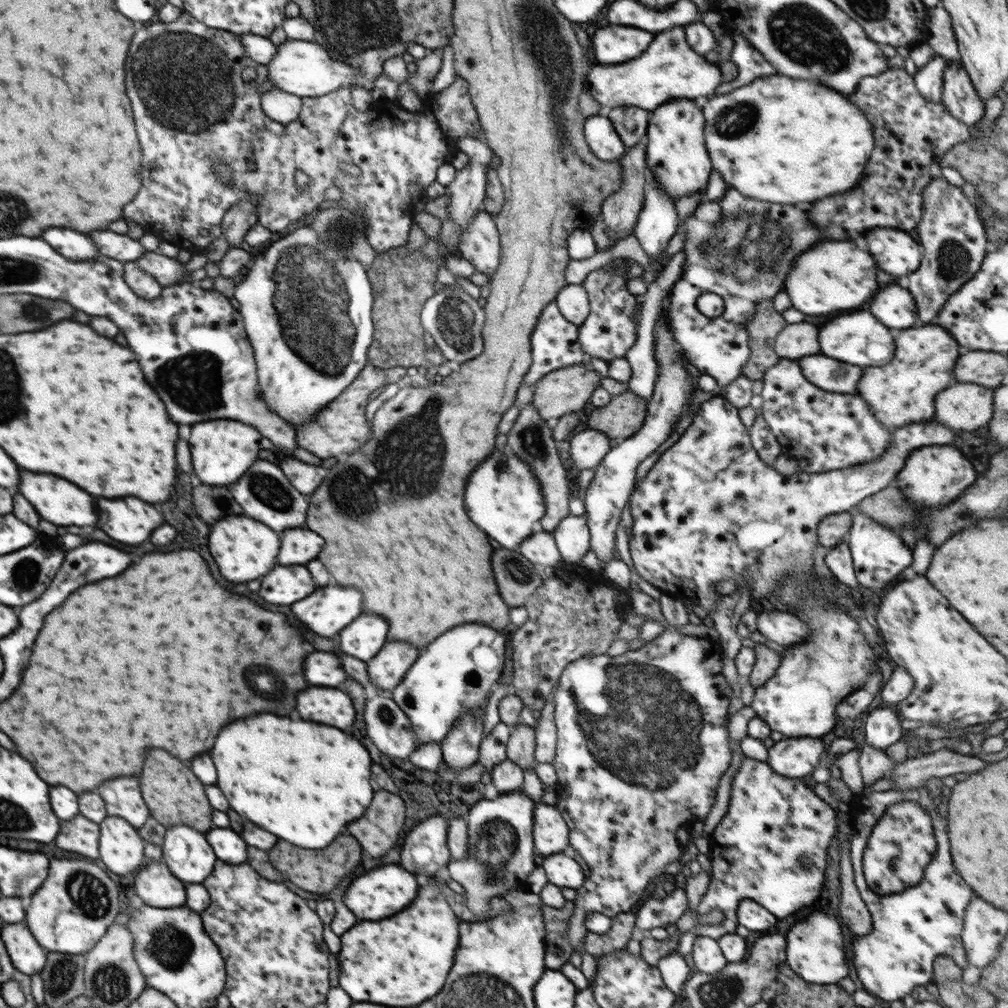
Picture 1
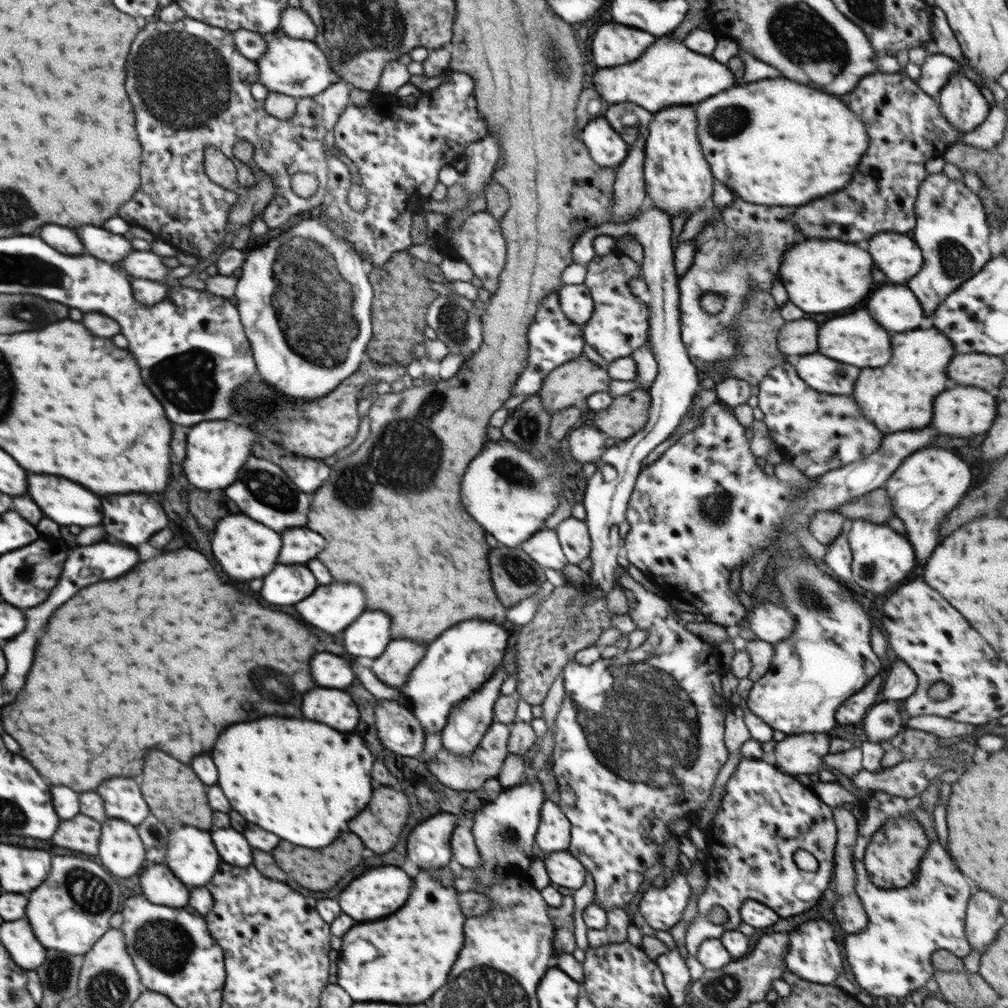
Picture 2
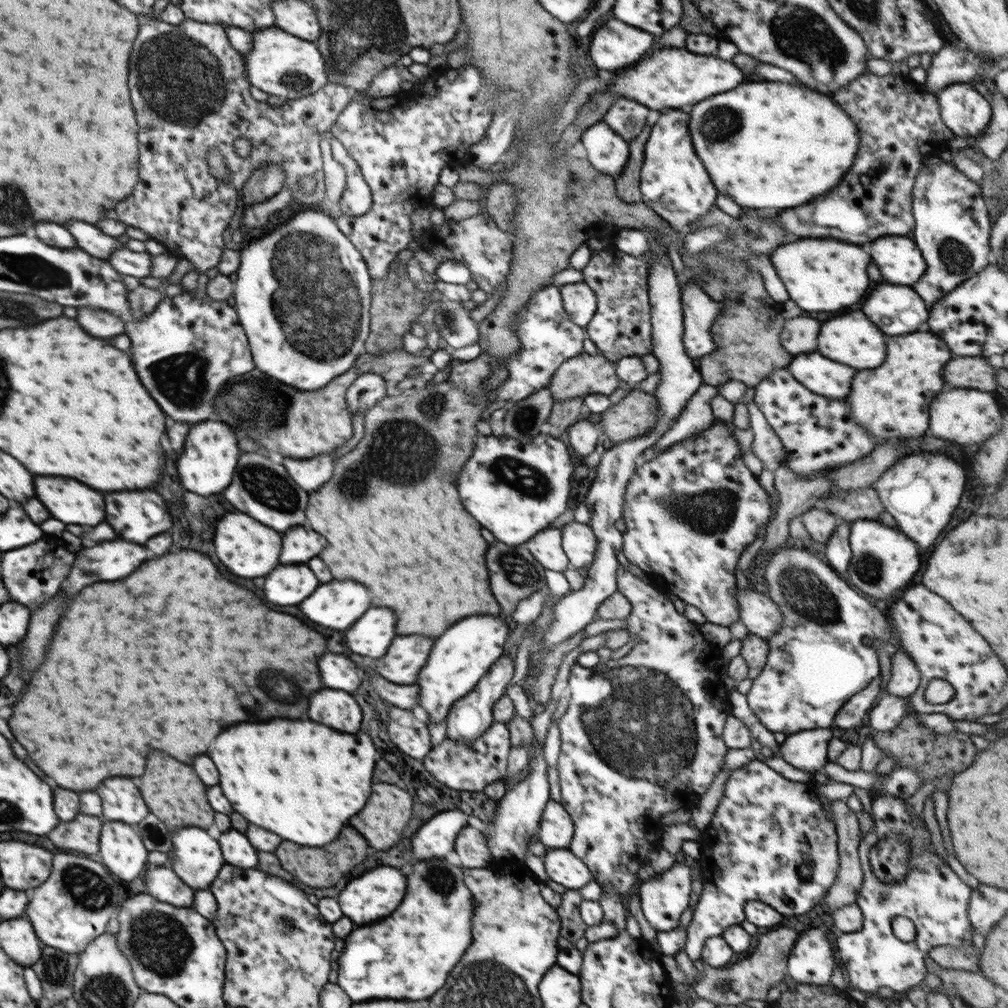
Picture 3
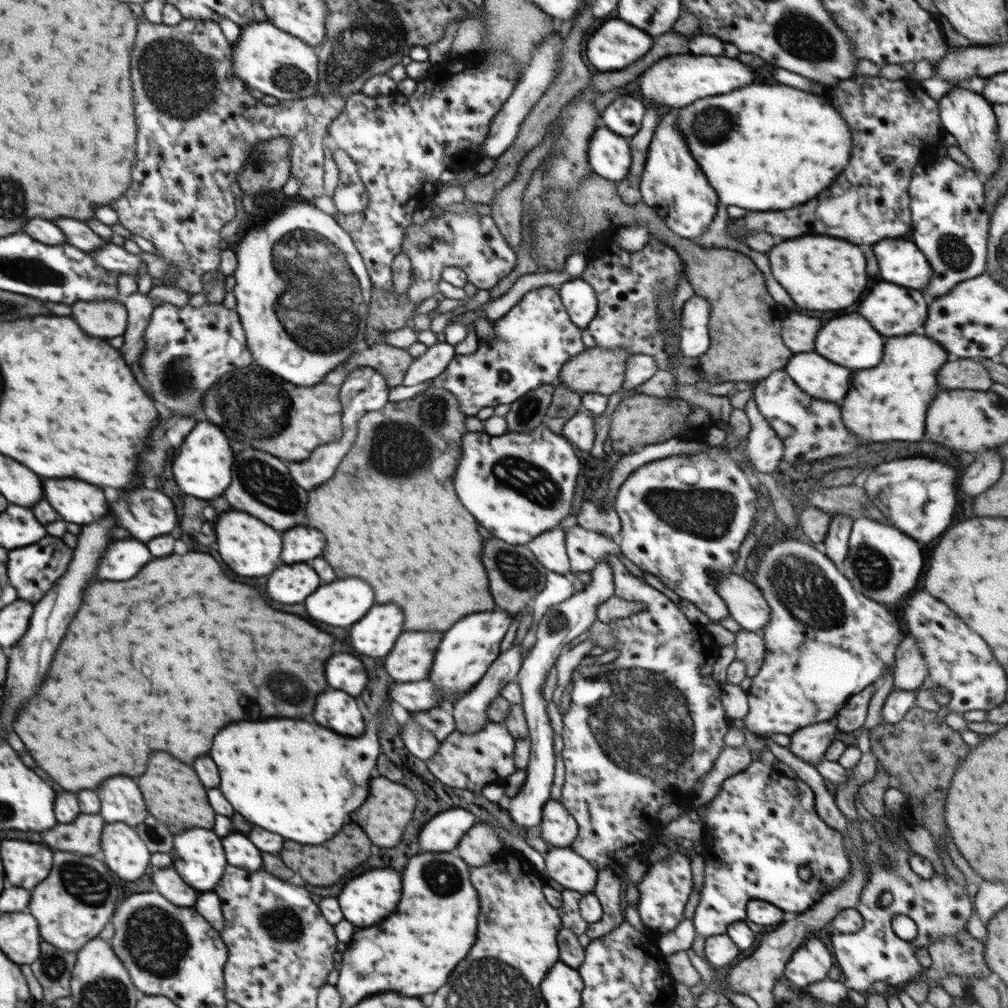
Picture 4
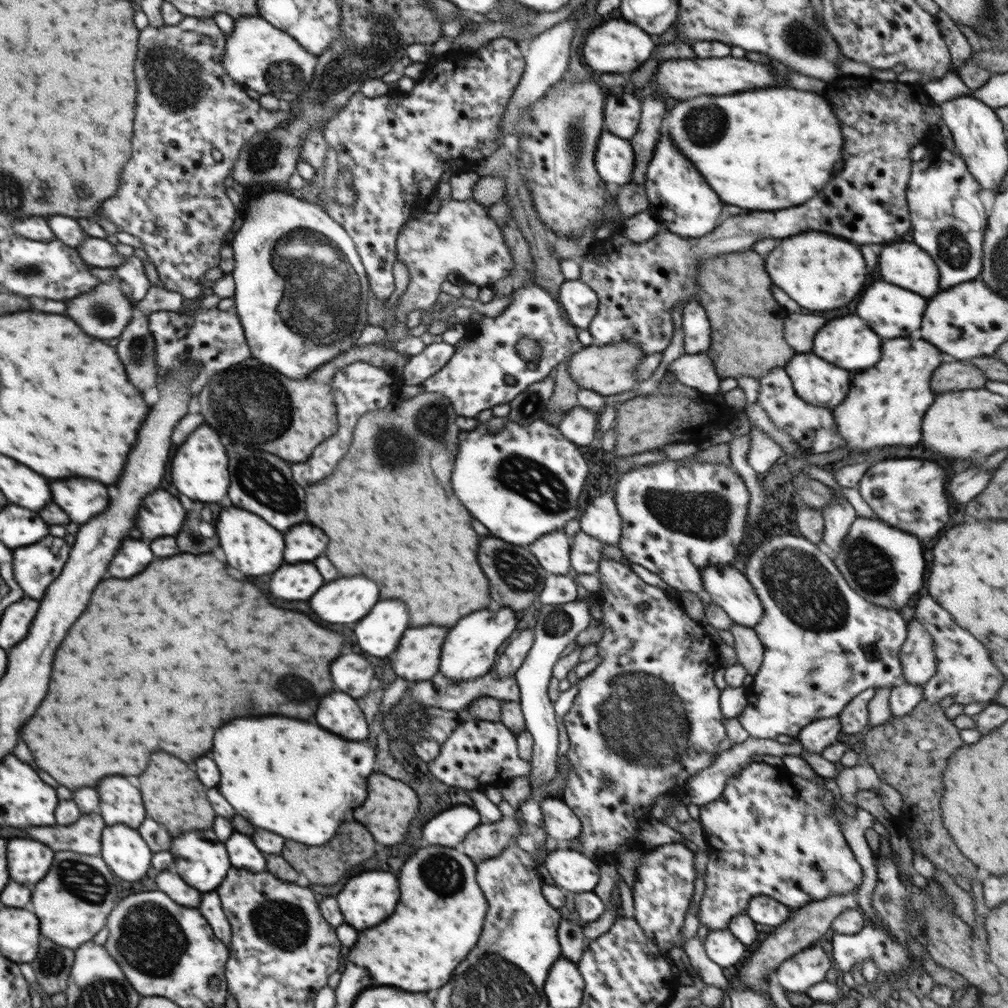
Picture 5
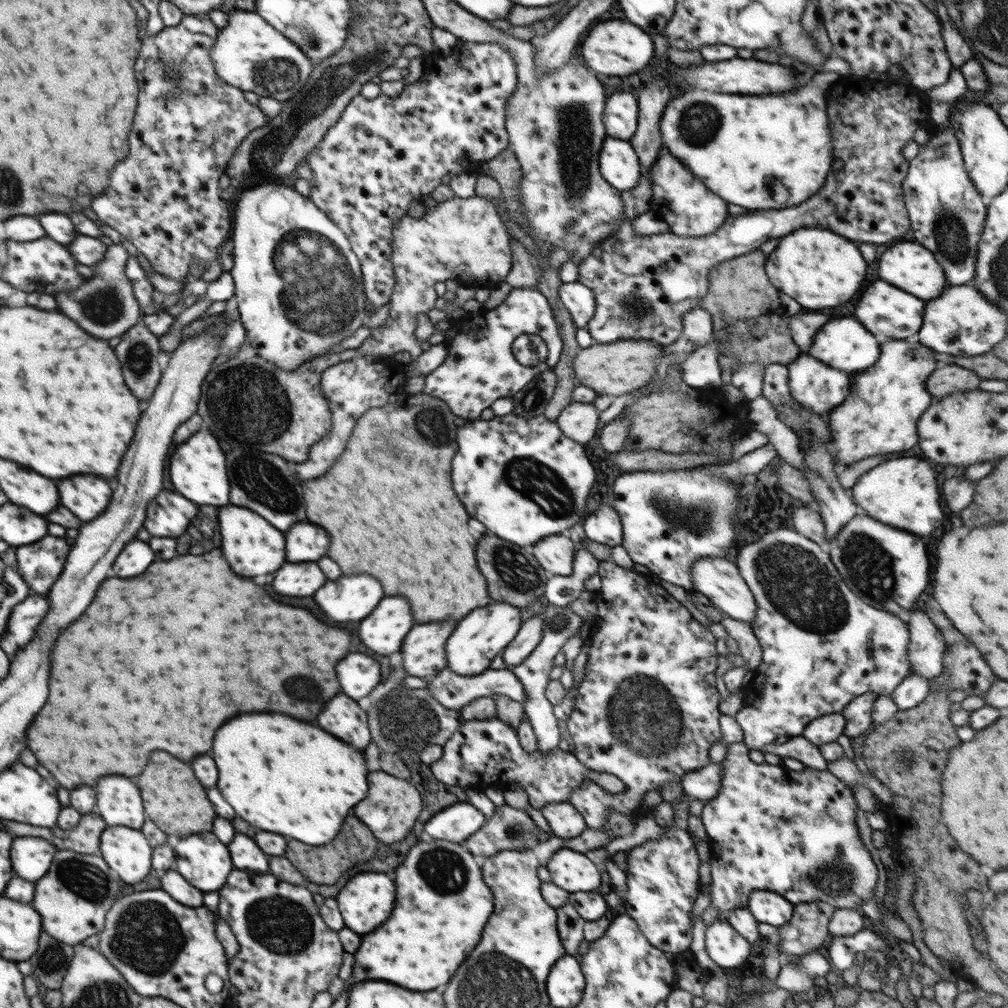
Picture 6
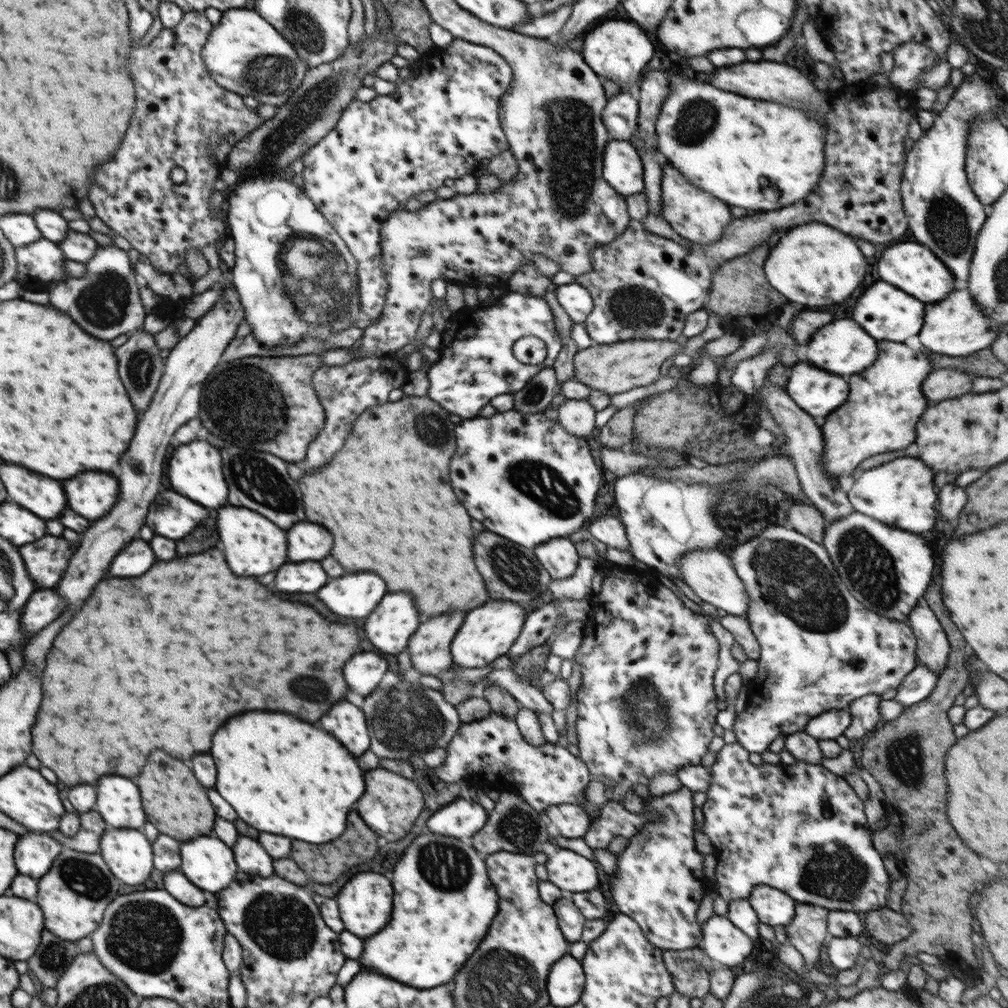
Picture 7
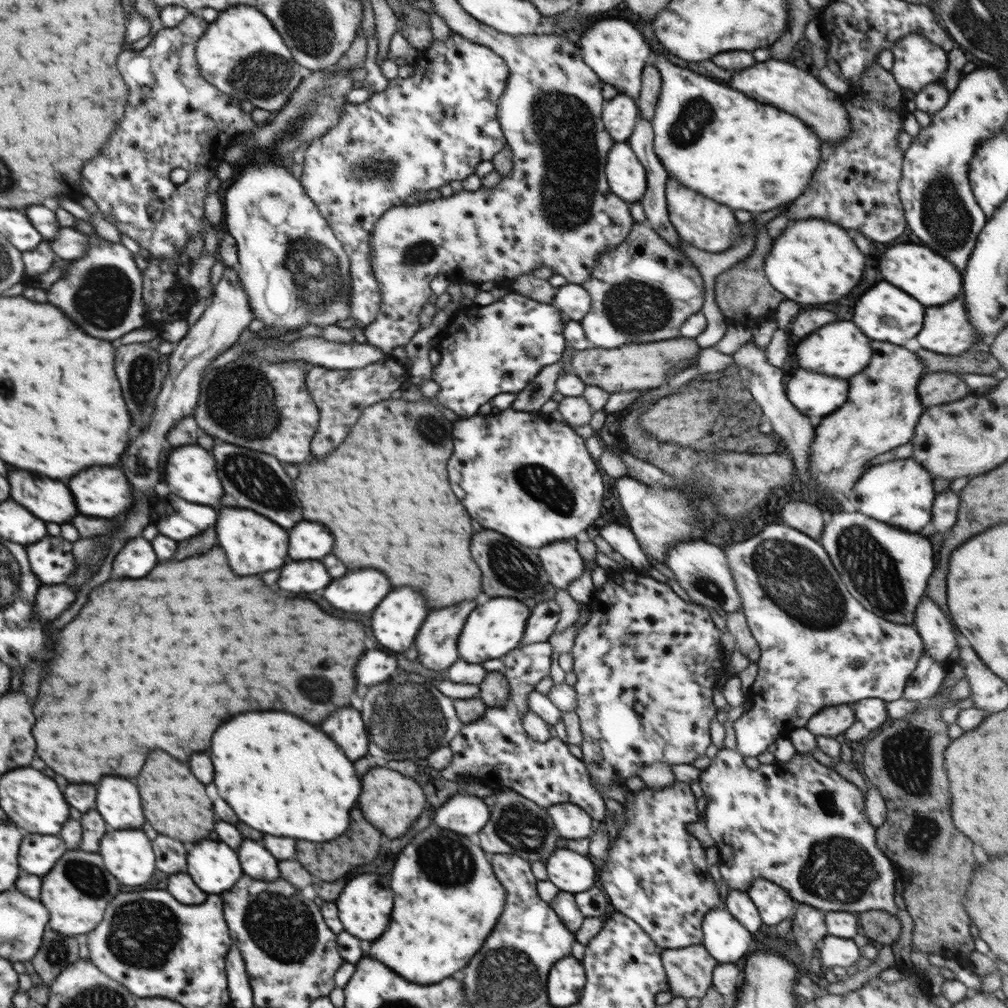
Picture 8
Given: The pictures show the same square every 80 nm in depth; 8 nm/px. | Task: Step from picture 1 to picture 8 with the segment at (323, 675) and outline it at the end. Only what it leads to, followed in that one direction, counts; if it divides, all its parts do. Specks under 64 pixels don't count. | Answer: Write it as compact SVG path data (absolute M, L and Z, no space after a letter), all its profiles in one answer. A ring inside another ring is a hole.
M368 650L356 666L356 682L366 686L384 682L396 668L398 662L394 656L380 650Z

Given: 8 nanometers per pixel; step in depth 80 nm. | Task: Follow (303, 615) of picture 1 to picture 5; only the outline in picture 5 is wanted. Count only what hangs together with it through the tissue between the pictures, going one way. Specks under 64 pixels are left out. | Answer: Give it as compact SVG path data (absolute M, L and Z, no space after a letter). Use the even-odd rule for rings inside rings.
M338 578L322 586L312 598L312 610L326 622L350 624L364 618L378 602L378 584L364 578Z

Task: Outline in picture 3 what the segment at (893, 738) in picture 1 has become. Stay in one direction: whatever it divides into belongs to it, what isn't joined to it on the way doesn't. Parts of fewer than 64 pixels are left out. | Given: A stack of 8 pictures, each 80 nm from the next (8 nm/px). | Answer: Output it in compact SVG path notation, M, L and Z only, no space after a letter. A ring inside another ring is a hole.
M890 696L882 698L872 710L870 710L866 725L874 731L891 731L901 723L902 717L909 711L908 697L898 698Z

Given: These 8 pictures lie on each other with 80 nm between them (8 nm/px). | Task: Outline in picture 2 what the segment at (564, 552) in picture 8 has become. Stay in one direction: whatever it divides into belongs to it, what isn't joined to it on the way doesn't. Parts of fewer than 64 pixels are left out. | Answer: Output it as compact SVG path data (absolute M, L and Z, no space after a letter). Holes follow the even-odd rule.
M542 528L521 546L543 568L562 570L569 563L555 529Z

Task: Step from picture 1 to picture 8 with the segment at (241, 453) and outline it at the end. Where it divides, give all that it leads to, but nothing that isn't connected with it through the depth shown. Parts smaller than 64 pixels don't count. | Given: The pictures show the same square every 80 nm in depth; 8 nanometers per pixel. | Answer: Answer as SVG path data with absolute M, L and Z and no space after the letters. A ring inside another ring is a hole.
M199 443L179 446L168 456L166 466L164 466L164 478L166 478L168 490L192 504L208 504L212 508L218 508L224 490L214 466L216 462L211 451L206 450Z

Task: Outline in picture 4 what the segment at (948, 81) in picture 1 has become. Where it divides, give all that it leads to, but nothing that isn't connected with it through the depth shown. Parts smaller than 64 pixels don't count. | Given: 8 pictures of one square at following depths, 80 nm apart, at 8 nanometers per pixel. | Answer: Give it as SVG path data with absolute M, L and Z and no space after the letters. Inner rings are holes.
M965 85L955 86L944 98L937 101L939 104L939 120L948 133L957 141L957 146L968 156L973 172L980 176L983 181L1000 169L1001 158L1004 157L1005 149L1001 150L997 133L997 120L992 104L980 93L970 91Z

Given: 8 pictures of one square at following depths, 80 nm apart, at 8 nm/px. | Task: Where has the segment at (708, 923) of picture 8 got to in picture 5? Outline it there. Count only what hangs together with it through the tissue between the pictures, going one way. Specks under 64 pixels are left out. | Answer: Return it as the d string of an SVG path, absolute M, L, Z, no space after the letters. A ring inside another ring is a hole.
M729 928L710 931L703 945L706 954L722 968L738 967L747 947L730 932Z

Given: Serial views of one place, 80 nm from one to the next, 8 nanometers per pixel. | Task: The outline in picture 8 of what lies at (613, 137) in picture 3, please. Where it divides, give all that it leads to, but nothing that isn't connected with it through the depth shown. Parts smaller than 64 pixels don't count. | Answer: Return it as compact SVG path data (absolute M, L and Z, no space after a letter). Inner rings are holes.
M614 142L606 160L605 176L611 192L627 203L641 202L646 172L627 142Z

